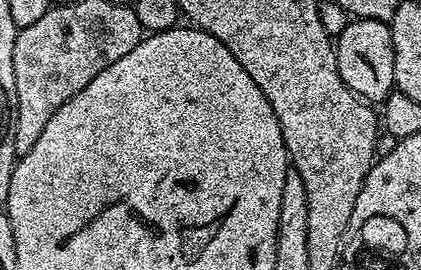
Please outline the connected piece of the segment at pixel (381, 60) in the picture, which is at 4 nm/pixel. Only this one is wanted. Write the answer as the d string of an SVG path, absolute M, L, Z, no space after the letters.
M354 19L336 37L336 61L338 62L338 72L360 98L366 100L371 105L381 104L389 97L394 86L394 46L392 45L392 33L389 23L372 21L371 19Z

